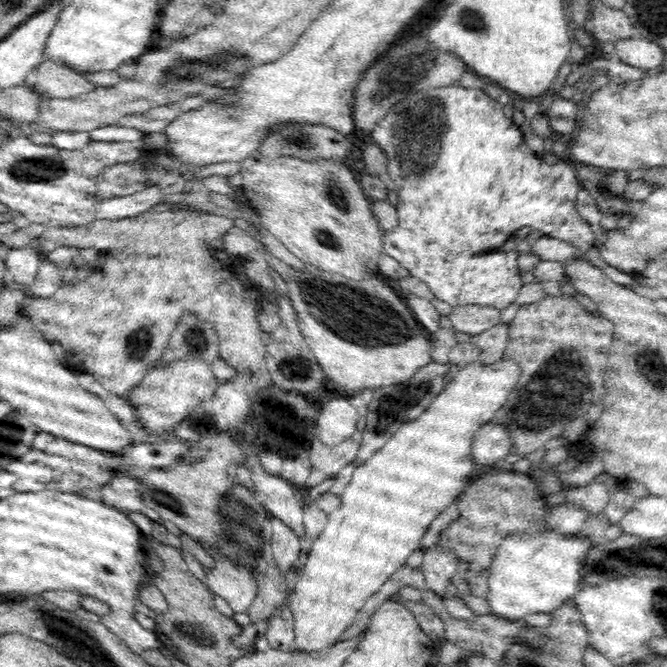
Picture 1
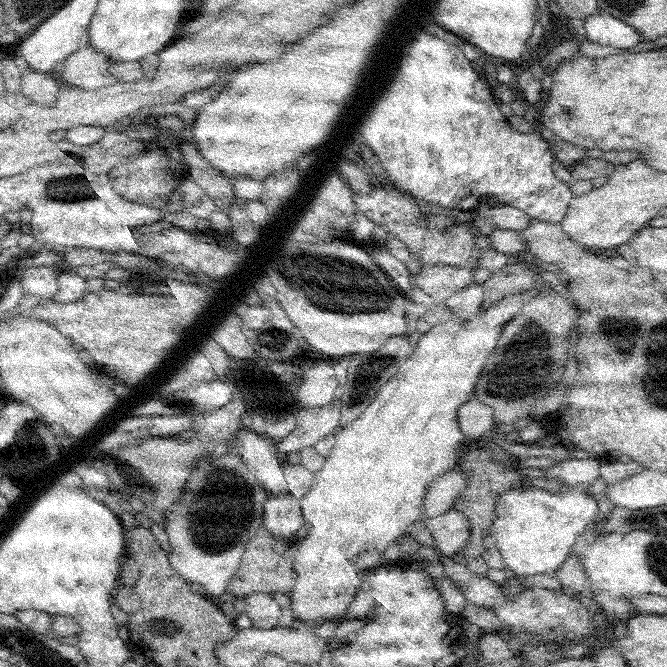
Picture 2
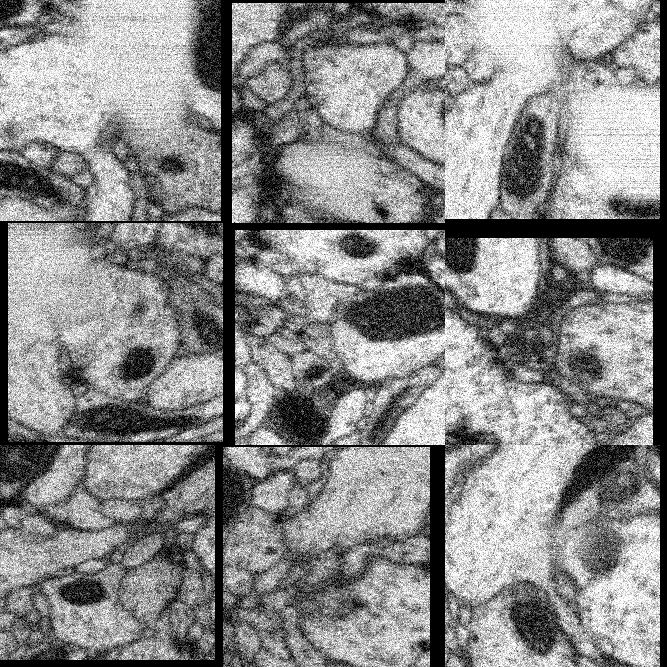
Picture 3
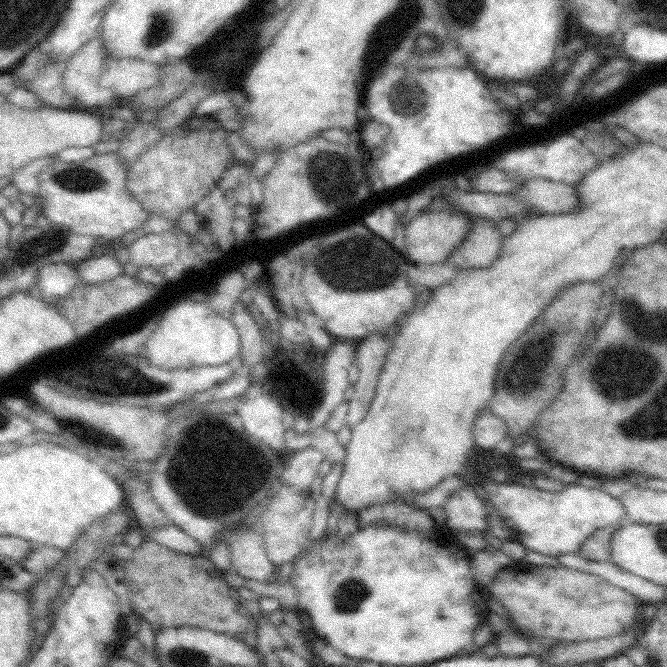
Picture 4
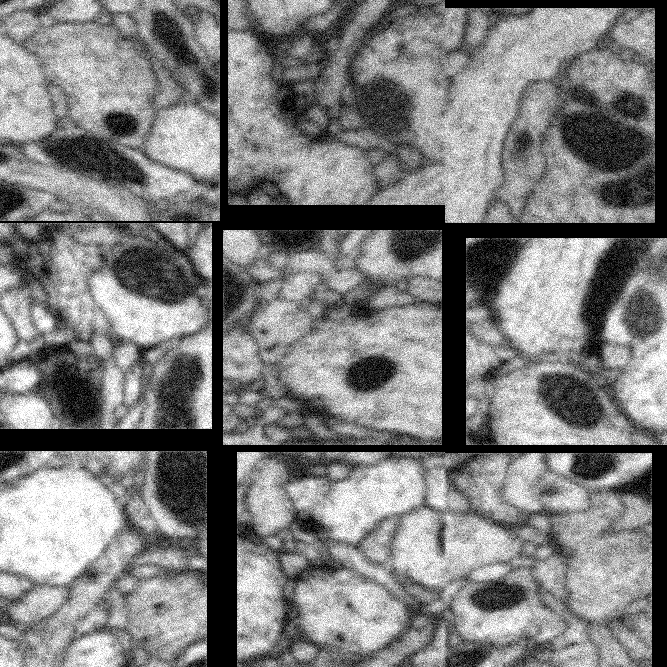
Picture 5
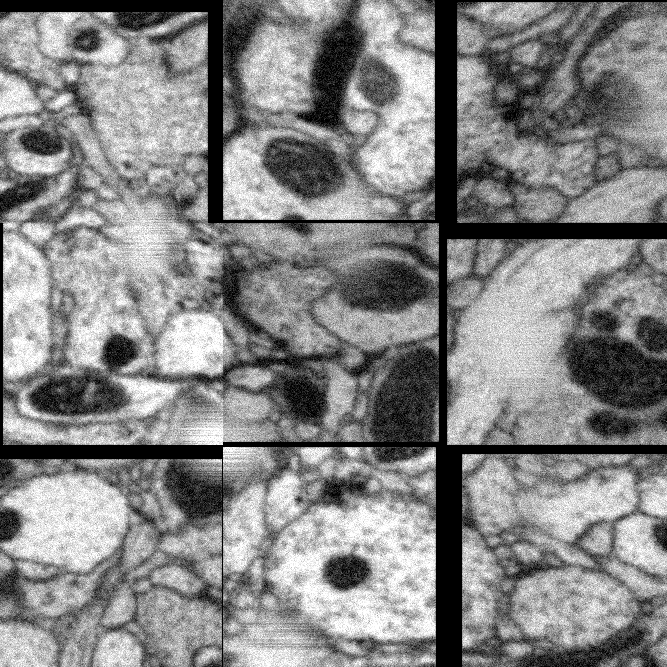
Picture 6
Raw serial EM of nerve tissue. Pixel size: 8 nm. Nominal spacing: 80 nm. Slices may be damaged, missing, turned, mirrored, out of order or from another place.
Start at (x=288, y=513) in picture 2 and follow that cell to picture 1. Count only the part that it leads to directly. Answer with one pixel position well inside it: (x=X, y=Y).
(x=286, y=547)

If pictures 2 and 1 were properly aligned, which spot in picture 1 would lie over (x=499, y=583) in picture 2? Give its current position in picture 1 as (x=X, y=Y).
(x=487, y=607)

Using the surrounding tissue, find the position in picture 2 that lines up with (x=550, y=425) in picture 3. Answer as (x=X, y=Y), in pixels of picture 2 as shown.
(x=537, y=174)

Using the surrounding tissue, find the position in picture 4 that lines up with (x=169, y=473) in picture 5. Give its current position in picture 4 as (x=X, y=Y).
(x=185, y=450)

